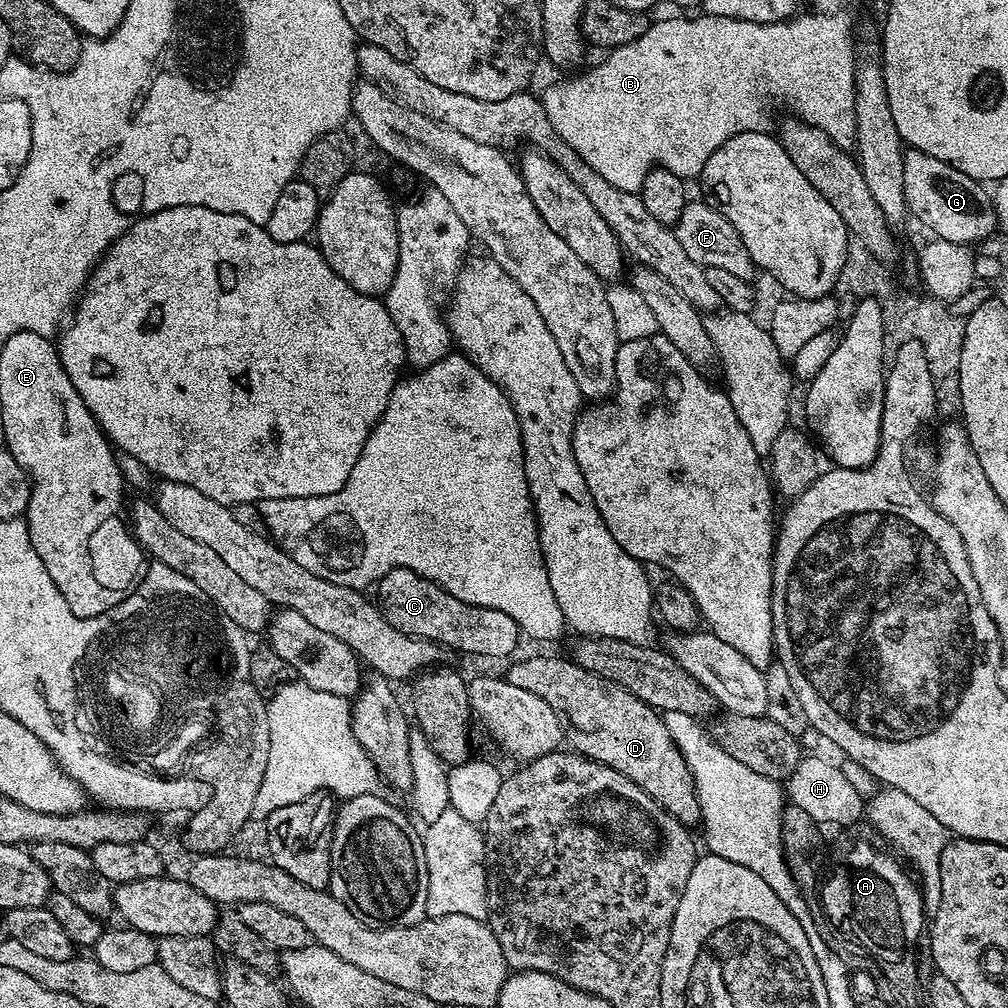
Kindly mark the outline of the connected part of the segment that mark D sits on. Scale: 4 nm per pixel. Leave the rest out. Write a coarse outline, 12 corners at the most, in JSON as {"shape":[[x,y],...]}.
{"shape":[[560,656],[506,679],[681,824],[700,803],[663,715]]}

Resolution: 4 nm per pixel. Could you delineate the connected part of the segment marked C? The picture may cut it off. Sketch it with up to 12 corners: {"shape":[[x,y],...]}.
{"shape":[[409,568],[376,581],[402,634],[472,656],[522,641],[510,614],[462,602]]}

